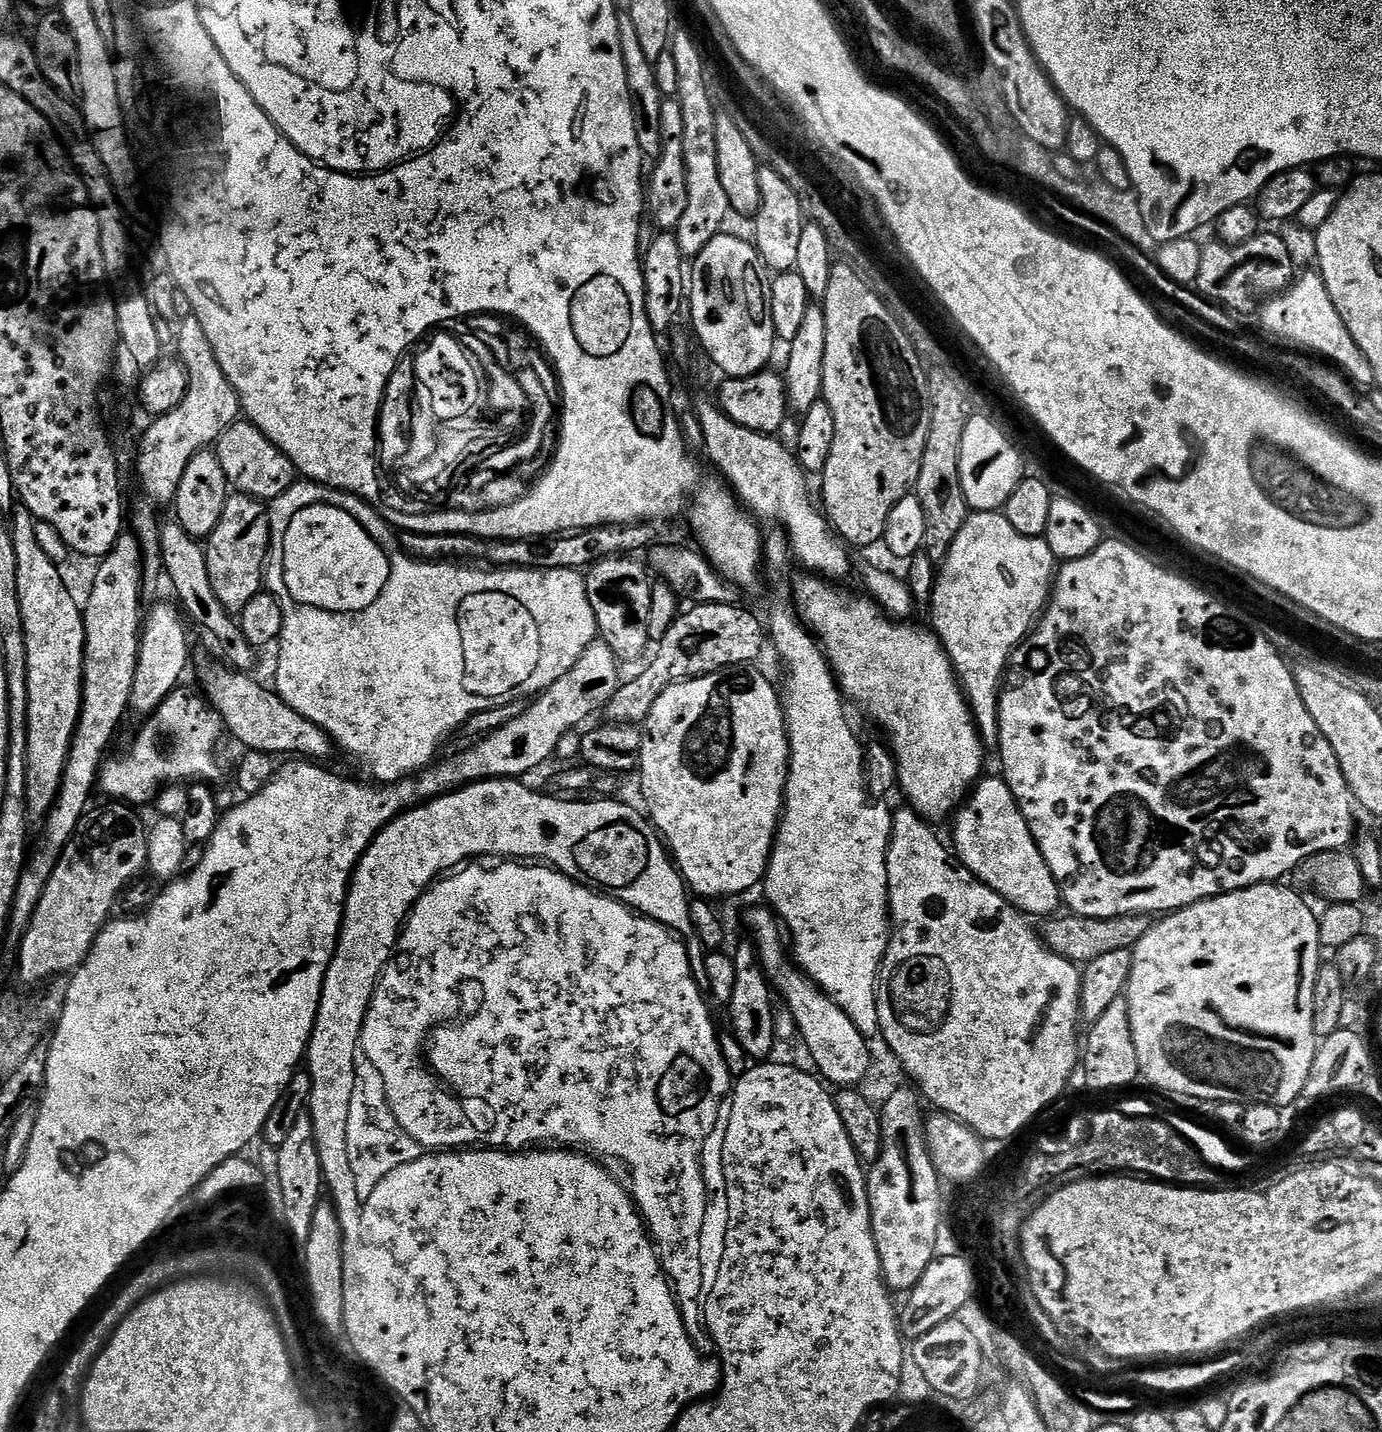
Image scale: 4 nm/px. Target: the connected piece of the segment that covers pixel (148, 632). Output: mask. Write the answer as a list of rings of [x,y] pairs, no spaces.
[[[160,602],[153,606],[152,610],[145,615],[141,633],[140,648],[138,662],[135,666],[134,686],[131,688],[131,702],[129,709],[135,713],[142,714],[141,716],[151,715],[151,712],[156,709],[165,697],[172,691],[177,689],[178,680],[181,678],[187,664],[188,654],[188,634],[186,632],[186,625],[181,609],[173,602]]]

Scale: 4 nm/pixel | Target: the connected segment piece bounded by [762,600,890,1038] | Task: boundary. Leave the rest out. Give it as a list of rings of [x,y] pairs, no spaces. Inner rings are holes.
[[[776,600],[772,604],[772,609],[768,612],[768,620],[766,618],[766,632],[770,637],[770,644],[773,644],[776,647],[776,652],[780,655],[780,660],[784,663],[784,668],[788,673],[784,676],[784,688],[782,684],[782,703],[784,706],[784,725],[788,727],[788,781],[786,782],[786,790],[784,791],[784,810],[780,814],[780,825],[776,828],[776,840],[772,843],[772,853],[770,854],[770,862],[768,863],[768,869],[766,870],[766,874],[764,875],[764,879],[762,881],[762,889],[764,888],[764,896],[766,899],[767,907],[771,908],[773,912],[776,913],[781,925],[786,929],[787,935],[790,937],[790,952],[794,957],[795,963],[798,965],[801,972],[804,975],[809,976],[818,987],[823,990],[828,996],[831,996],[832,1001],[836,1003],[839,1008],[841,1008],[844,1013],[852,1019],[854,1022],[854,1026],[858,1026],[858,1030],[862,1033],[865,1038],[872,1038],[872,1035],[875,1037],[877,1033],[880,1031],[880,1019],[878,1018],[878,1002],[876,1001],[876,990],[878,987],[878,981],[880,979],[880,964],[884,960],[884,955],[886,954],[886,950],[888,949],[888,938],[890,935],[890,917],[888,915],[888,875],[886,874],[886,858],[888,857],[888,845],[887,843],[880,842],[880,844],[872,844],[872,840],[876,840],[880,835],[883,837],[886,832],[886,820],[880,817],[880,812],[870,803],[870,797],[868,794],[868,789],[864,787],[864,748],[862,747],[862,743],[860,744],[860,740],[858,737],[852,733],[852,728],[848,725],[848,720],[844,717],[844,704],[846,705],[845,697],[842,695],[835,676],[832,675],[830,671],[830,665],[828,662],[828,657],[824,651],[824,649],[820,646],[819,643],[814,639],[811,632],[808,631],[807,627],[803,623],[799,622],[799,619],[790,611],[782,600]]]

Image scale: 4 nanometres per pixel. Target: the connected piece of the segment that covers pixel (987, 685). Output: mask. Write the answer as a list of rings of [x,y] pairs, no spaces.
[[[998,511],[972,512],[962,530],[958,530],[958,538],[954,538],[947,560],[939,565],[936,572],[930,603],[931,627],[952,659],[956,677],[960,679],[964,696],[972,707],[972,716],[985,745],[995,745],[1000,734],[1000,689],[1008,660],[1012,651],[1032,631],[1048,604],[1057,571],[1057,558],[1043,536],[1018,534],[1018,530],[1014,530],[1014,526],[1010,526],[1004,517],[1003,511]]]

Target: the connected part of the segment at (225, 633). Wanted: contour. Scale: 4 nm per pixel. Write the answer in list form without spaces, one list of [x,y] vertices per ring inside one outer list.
[[[165,523],[160,529],[160,562],[166,573],[166,580],[172,583],[177,596],[175,599],[186,613],[187,619],[189,621],[192,619],[198,627],[205,628],[216,639],[217,646],[224,651],[223,659],[235,671],[241,674],[251,673],[253,671],[251,668],[256,664],[257,649],[246,640],[239,623],[215,597],[214,590],[210,587],[210,576],[206,570],[206,554],[201,541],[187,533],[181,524]]]

